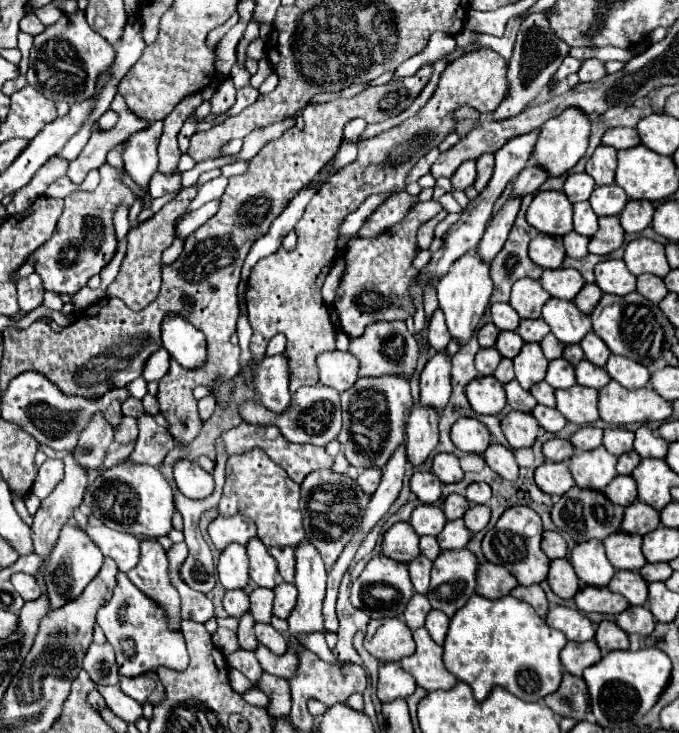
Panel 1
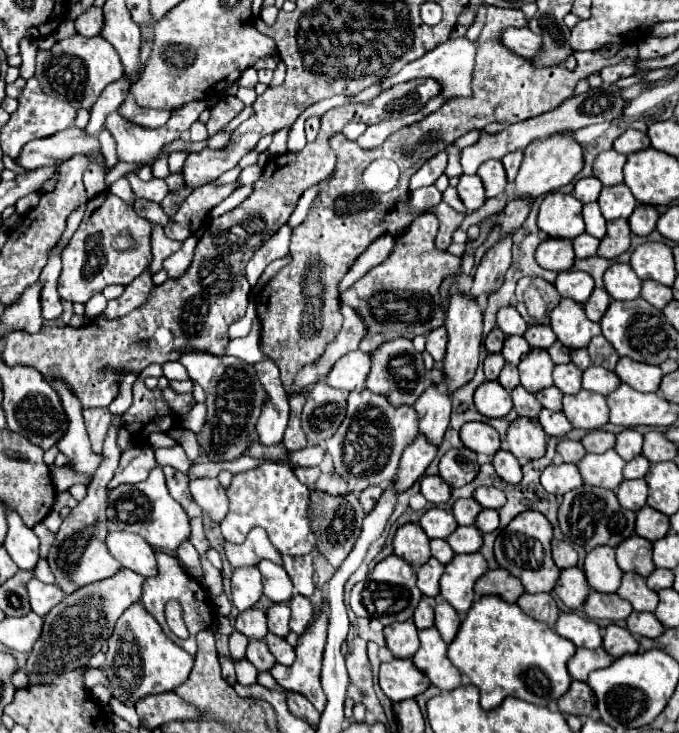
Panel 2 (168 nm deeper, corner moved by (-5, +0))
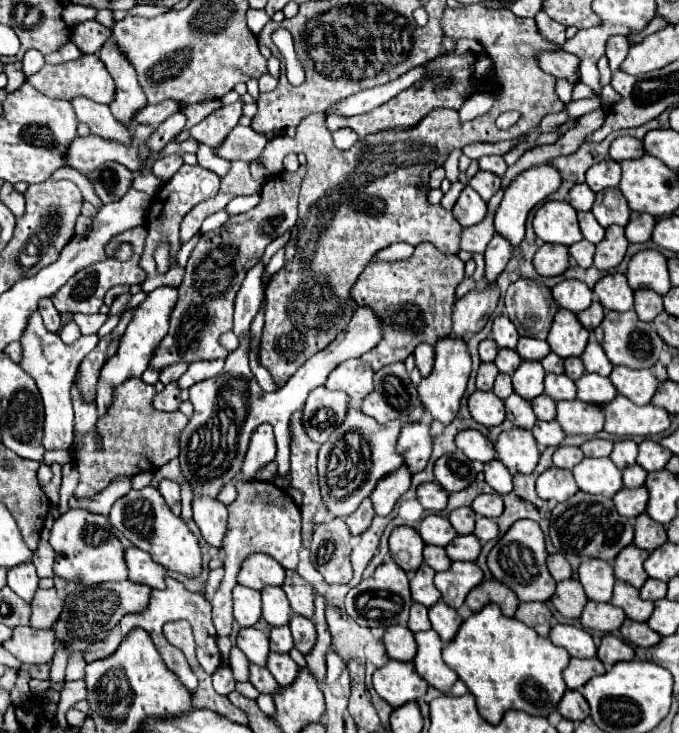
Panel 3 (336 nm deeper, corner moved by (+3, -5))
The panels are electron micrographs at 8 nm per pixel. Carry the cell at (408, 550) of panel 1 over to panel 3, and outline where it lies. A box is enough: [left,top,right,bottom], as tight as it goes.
[389,527,423,571]

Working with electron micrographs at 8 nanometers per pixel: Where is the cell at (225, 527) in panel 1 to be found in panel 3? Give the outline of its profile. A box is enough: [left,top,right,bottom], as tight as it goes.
[237,553,285,591]

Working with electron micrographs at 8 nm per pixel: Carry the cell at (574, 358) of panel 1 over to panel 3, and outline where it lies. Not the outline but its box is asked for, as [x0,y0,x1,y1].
[565,357,585,381]

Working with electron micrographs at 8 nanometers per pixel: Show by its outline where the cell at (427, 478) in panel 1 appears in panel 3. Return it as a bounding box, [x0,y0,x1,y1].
[417,481,449,511]

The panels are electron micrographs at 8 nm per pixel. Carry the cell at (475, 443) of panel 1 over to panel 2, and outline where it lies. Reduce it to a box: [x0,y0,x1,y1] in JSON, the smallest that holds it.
[461,422,499,456]

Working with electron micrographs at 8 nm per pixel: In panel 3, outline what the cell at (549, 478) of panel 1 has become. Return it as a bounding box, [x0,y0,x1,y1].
[537,467,579,501]

